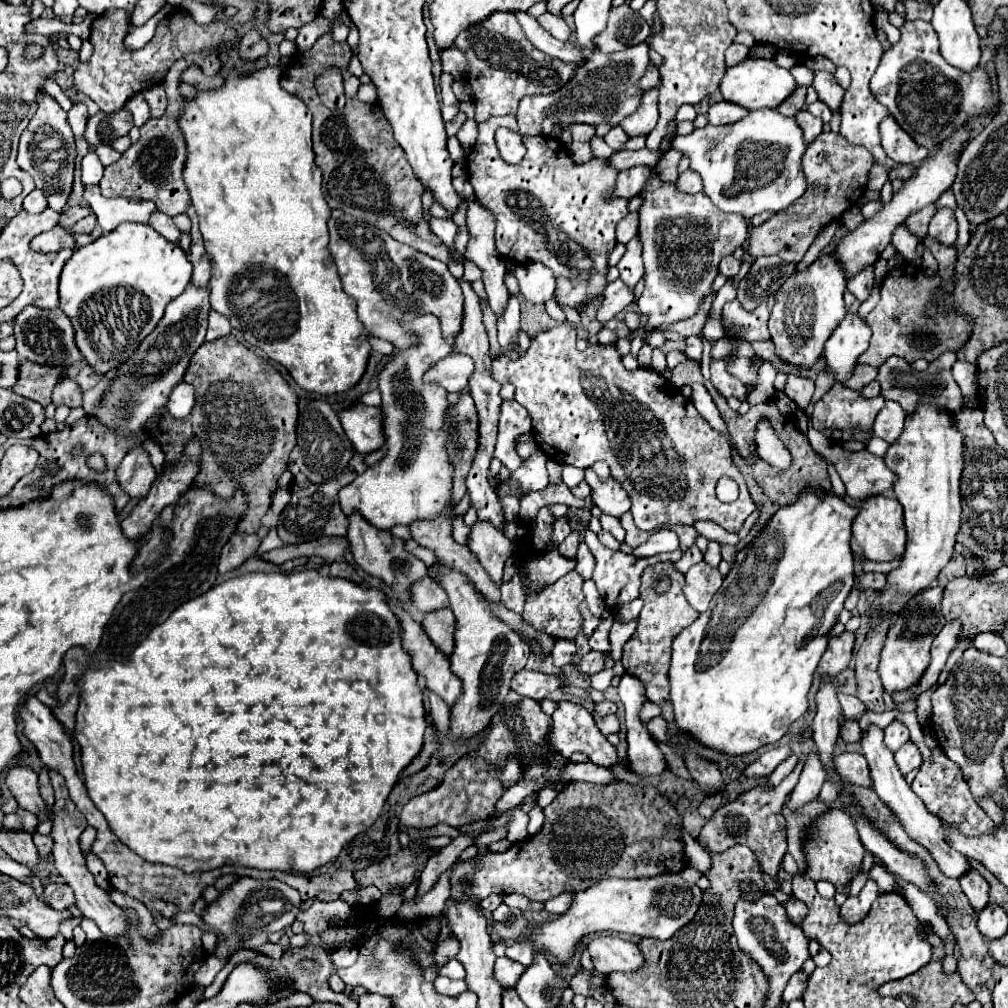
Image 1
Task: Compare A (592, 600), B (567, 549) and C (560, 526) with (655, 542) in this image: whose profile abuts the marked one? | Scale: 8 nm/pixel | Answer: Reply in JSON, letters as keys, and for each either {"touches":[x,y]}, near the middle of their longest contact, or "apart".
{"A":"apart","B":"apart","C":"apart"}

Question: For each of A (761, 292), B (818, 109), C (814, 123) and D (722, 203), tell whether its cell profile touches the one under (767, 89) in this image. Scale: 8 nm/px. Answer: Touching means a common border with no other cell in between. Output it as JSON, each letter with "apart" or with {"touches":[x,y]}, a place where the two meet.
{"A":"apart","B":"apart","C":"apart","D":{"touches":[764,107]}}

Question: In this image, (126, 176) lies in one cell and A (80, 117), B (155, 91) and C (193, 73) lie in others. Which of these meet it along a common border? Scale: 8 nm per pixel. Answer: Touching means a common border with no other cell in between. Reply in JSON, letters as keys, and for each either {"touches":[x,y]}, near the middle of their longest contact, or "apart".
{"A":"apart","B":{"touches":[167,102]},"C":{"touches":[196,67]}}

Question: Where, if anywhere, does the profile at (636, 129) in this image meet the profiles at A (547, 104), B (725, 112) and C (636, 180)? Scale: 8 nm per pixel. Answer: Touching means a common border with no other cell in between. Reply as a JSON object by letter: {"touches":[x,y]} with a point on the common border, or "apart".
{"A":{"touches":[634,111]},"B":"apart","C":"apart"}

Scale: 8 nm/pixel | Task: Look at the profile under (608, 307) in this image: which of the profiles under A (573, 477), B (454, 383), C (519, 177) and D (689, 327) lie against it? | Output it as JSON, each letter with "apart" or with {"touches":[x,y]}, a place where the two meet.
{"A":"apart","B":"apart","C":{"touches":[603,289]},"D":"apart"}

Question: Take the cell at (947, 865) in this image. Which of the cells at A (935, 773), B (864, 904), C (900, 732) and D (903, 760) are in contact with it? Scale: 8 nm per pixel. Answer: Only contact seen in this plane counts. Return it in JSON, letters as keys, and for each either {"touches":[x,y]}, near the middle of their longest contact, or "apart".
{"A":{"touches":[924,804]},"B":"apart","C":{"touches":[885,743]},"D":{"touches":[896,766]}}

